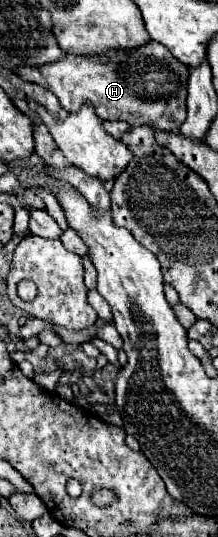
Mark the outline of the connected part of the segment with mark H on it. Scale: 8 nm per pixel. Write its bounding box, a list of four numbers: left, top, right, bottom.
[16,42,188,132]

